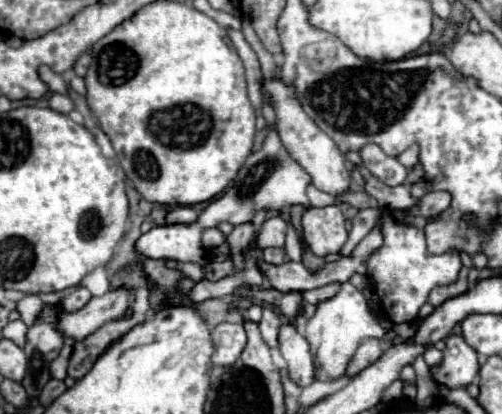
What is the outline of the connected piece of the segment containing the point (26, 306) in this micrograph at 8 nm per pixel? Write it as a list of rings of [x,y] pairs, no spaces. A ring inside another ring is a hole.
[[[25,295],[19,303],[17,303],[17,311],[21,313],[21,319],[23,319],[23,323],[25,325],[33,325],[35,323],[35,319],[37,319],[37,315],[41,313],[41,309],[43,309],[43,301],[37,297],[37,295]]]

